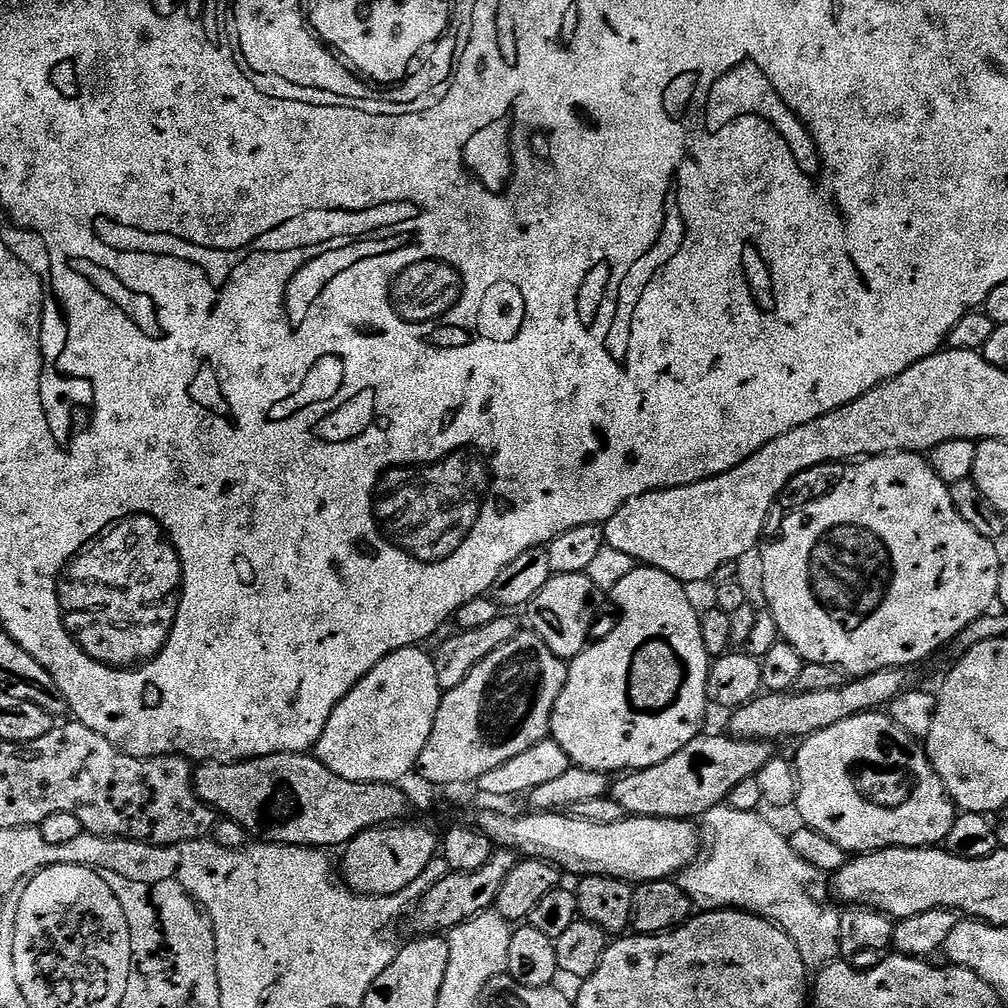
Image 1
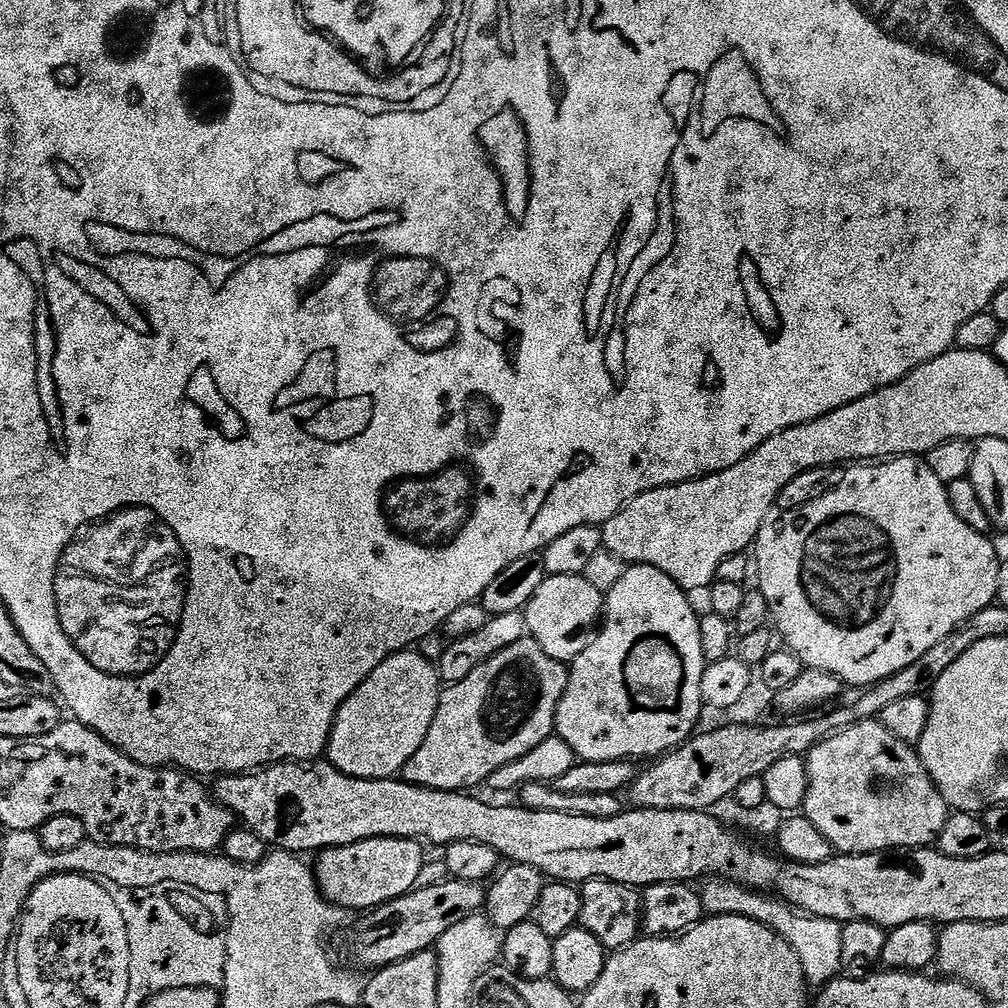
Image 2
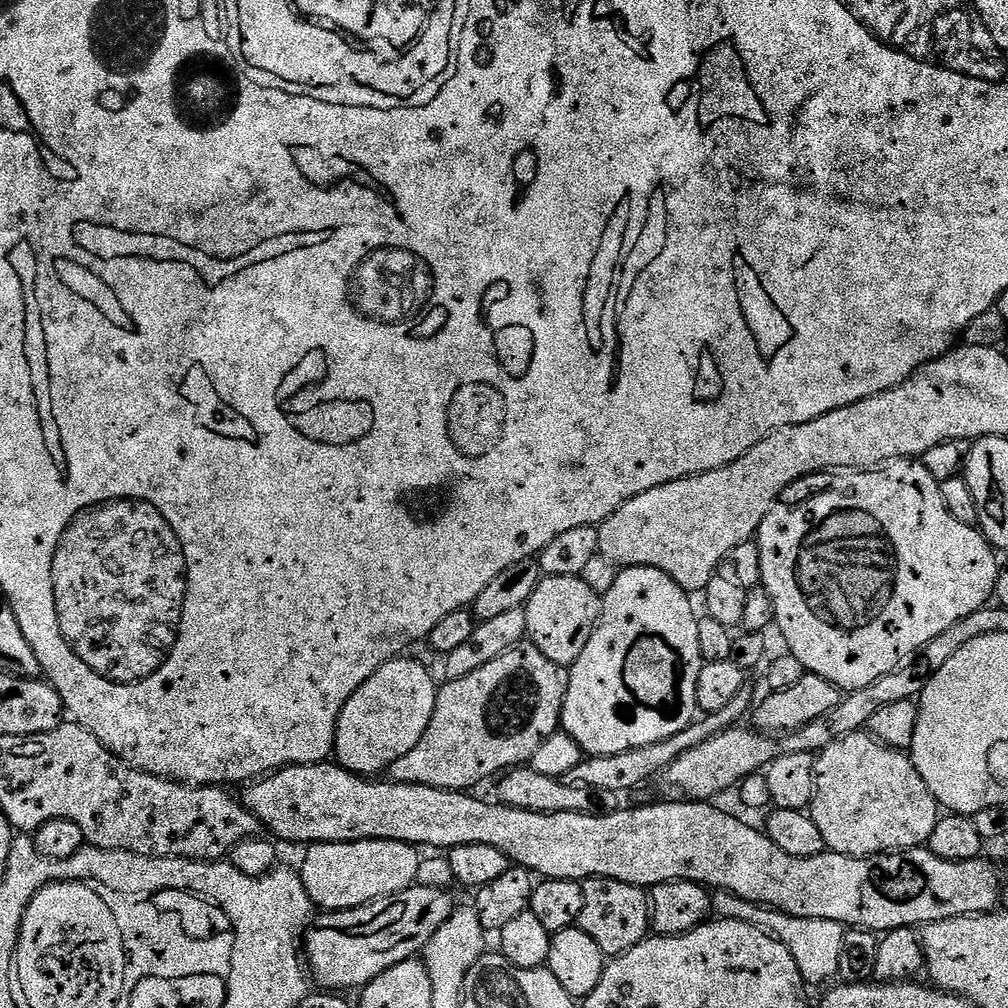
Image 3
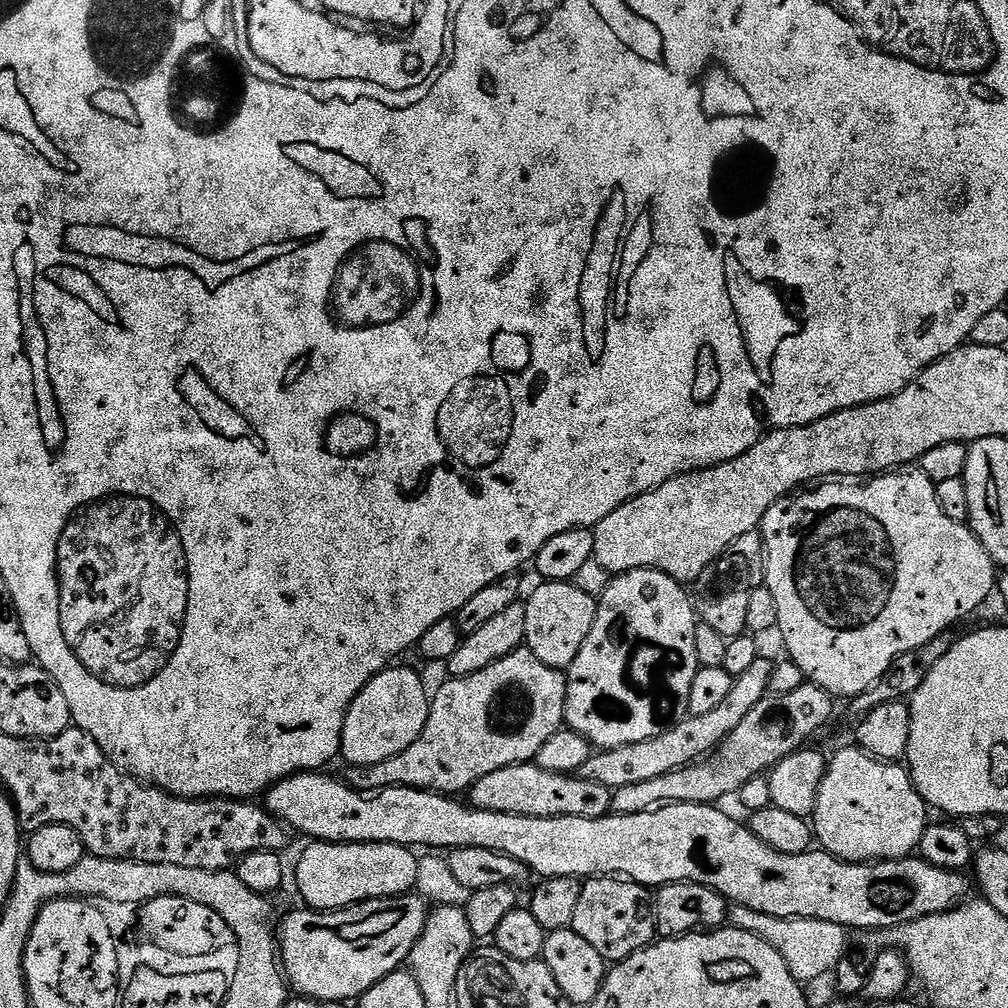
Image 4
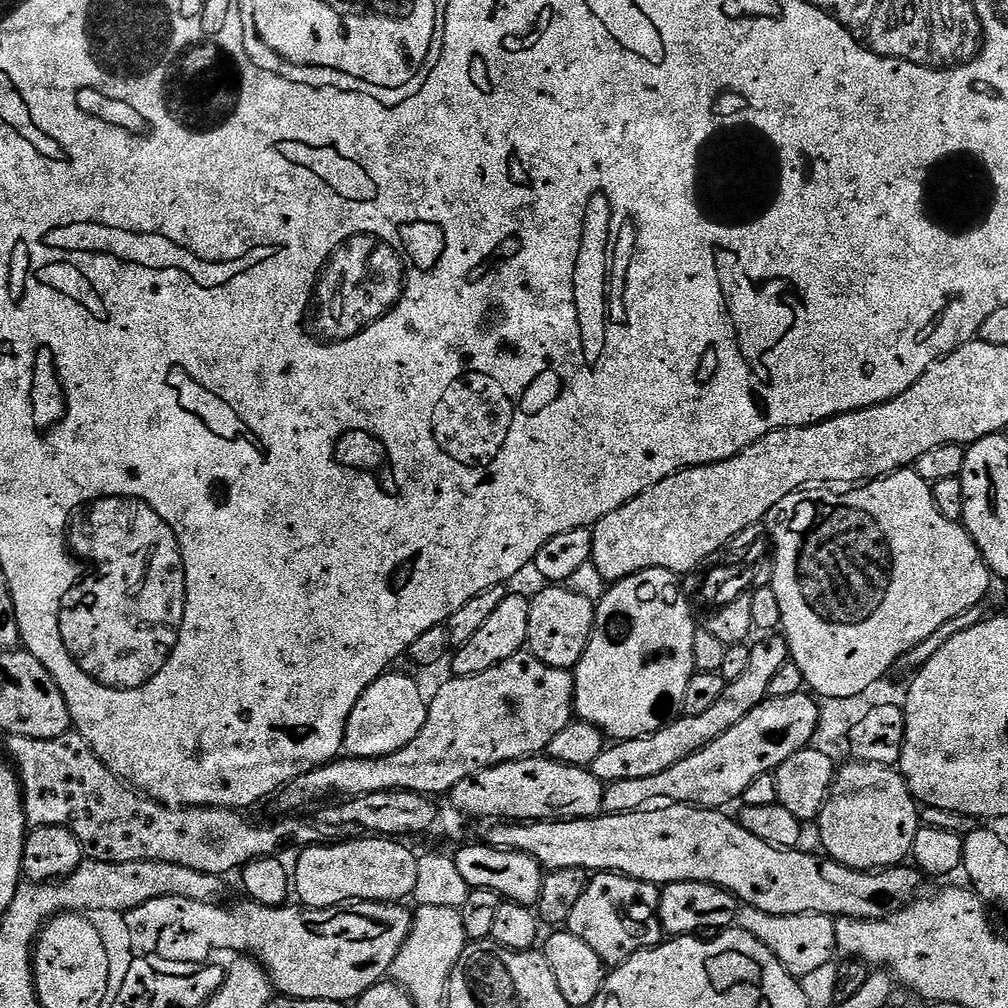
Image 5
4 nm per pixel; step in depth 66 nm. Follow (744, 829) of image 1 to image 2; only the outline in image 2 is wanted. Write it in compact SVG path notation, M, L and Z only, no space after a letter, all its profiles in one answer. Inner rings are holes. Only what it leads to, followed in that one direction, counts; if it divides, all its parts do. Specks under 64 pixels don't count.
M724 882L721 885L721 888L716 892L716 897L712 900L712 904L710 900L711 911L716 914L745 916L758 921L759 924L767 924L779 936L783 936L785 942L798 954L800 965L804 971L804 979L809 985L823 986L839 973L836 971L844 964L841 921L822 916L811 916L793 907L783 898L746 888L742 884Z

